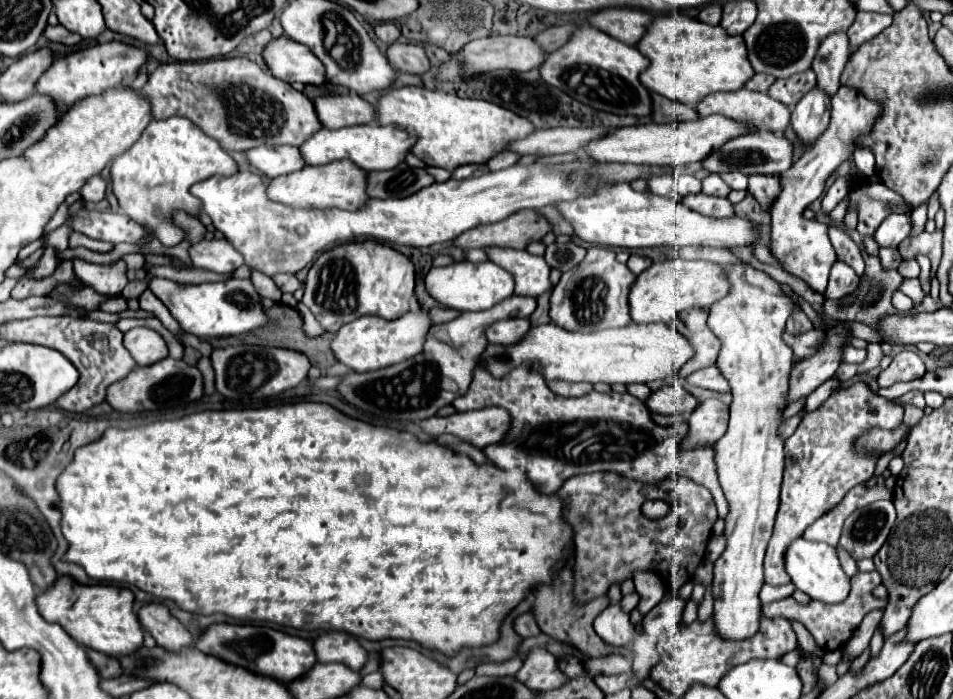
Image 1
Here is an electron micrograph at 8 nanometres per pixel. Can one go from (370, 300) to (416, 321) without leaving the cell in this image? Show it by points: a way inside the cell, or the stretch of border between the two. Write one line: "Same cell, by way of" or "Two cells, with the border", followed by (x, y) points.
Two cells, with the border (334, 335), (341, 329), (341, 326), (366, 315), (373, 315), (374, 317), (384, 318), (386, 321), (393, 321), (412, 310)

